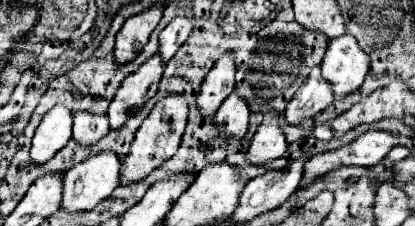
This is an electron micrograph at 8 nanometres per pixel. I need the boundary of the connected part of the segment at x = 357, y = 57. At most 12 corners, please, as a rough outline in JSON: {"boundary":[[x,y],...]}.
{"boundary":[[353,35],[329,41],[321,69],[343,99],[361,87],[369,55]]}

